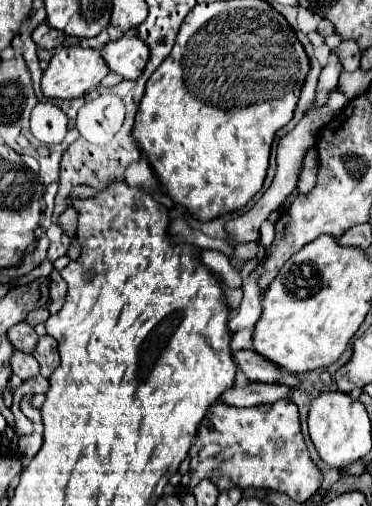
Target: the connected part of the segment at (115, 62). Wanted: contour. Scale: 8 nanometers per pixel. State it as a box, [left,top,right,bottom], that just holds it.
[102,35,148,79]

